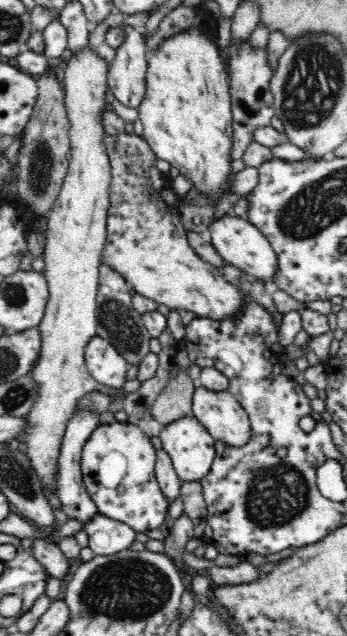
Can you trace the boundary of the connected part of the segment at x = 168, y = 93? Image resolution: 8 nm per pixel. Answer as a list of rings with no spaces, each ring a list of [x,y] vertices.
[[[202,25],[189,28],[167,40],[149,56],[145,98],[139,106],[139,118],[143,124],[143,138],[152,148],[156,158],[166,160],[181,176],[193,184],[192,190],[202,201],[209,200],[213,208],[221,204],[221,198],[235,194],[233,172],[233,109],[230,99],[228,76],[219,57],[217,46]]]

